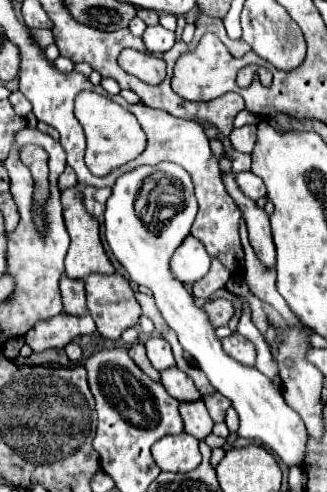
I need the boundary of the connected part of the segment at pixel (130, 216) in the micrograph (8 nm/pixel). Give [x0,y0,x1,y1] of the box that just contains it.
[105,163,307,467]

